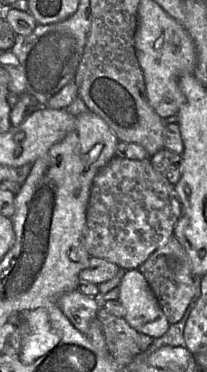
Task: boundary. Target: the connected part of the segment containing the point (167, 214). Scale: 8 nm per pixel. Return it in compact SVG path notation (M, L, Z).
M113 157L95 176L87 208L84 246L91 257L102 258L124 270L137 269L148 257L174 236L179 217L175 187L155 169L151 159Z

